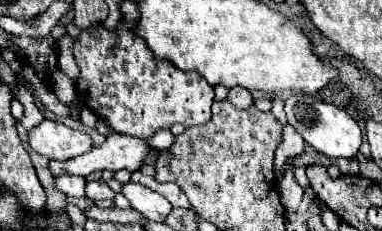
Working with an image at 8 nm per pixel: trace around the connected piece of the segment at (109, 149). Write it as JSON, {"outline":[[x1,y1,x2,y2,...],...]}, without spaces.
{"outline":[[109,134,99,148,93,148,71,160,63,160,63,162,51,160,49,168,53,176,75,174,83,178,87,178,95,170,117,172,125,168,129,172,135,172,147,162,147,158,155,160,159,154,161,150,151,148,145,140,123,134]]}

